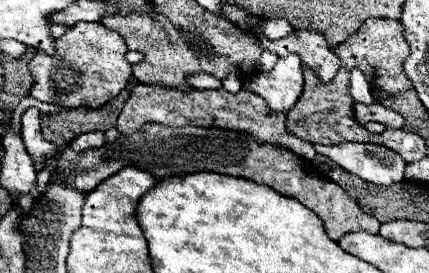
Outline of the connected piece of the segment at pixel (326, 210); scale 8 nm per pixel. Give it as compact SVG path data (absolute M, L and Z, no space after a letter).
M28 107L22 113L22 129L20 135L26 143L26 149L34 161L48 163L54 155L60 155L56 171L72 175L72 183L76 183L76 189L88 193L98 183L102 183L106 177L118 173L124 167L136 167L142 171L148 171L156 179L180 175L180 173L196 173L196 171L214 171L234 177L244 177L262 185L272 187L280 195L294 197L308 209L312 209L324 223L326 235L332 241L338 241L342 235L346 235L352 229L362 229L368 233L378 233L380 223L364 213L356 199L344 193L338 185L326 185L324 177L318 173L312 173L312 169L306 163L296 163L296 155L276 143L260 143L254 135L242 133L242 131L230 131L230 129L216 129L216 127L166 127L160 123L146 123L140 131L132 135L122 135L116 141L100 147L98 151L84 151L84 155L76 155L74 149L62 147L56 149L52 143L42 139L40 133L40 111L36 107Z

